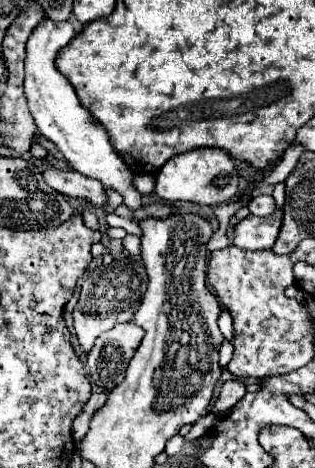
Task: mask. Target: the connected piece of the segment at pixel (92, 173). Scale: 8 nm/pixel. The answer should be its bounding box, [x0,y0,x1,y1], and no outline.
[25,18,143,210]

